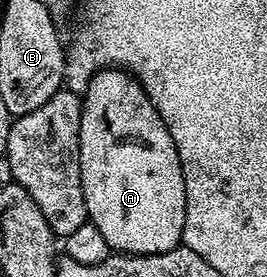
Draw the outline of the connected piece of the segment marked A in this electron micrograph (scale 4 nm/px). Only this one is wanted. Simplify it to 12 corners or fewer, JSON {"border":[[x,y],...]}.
{"border":[[139,80],[83,93],[82,194],[120,254],[181,243],[182,162]]}

